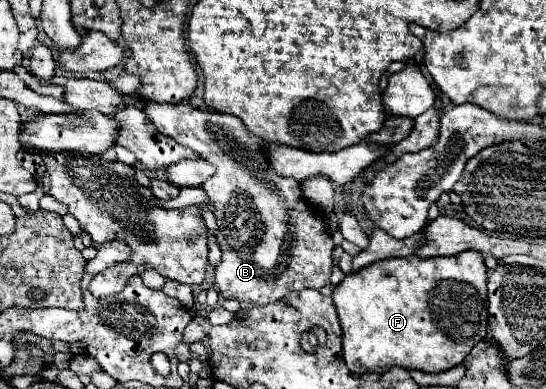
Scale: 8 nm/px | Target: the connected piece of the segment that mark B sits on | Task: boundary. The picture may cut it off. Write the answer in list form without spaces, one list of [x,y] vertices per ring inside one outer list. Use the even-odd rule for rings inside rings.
[[[188,101],[176,105],[148,103],[144,113],[164,135],[176,139],[184,147],[190,147],[192,151],[196,151],[204,159],[210,159],[216,165],[214,177],[210,177],[202,185],[202,189],[208,195],[208,201],[212,203],[218,221],[216,237],[222,249],[222,261],[216,267],[216,285],[224,299],[236,299],[244,305],[268,305],[282,299],[290,291],[320,289],[324,285],[330,285],[330,253],[334,249],[334,241],[326,229],[326,219],[322,215],[316,215],[314,207],[304,199],[300,181],[292,177],[282,177],[274,171],[266,155],[264,141],[250,133],[244,121],[234,115],[196,109]]]

